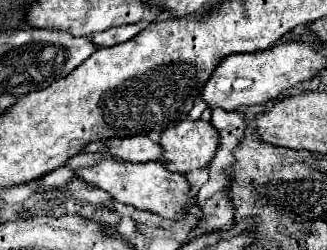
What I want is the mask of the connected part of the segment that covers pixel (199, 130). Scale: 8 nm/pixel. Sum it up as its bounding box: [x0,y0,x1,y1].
[160,119,218,173]

